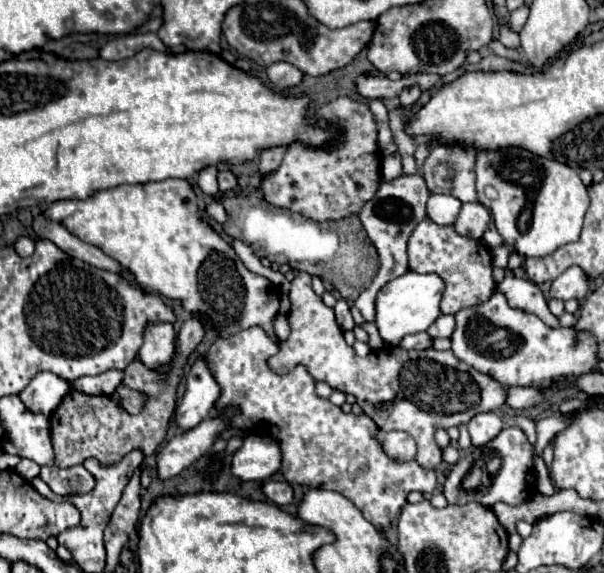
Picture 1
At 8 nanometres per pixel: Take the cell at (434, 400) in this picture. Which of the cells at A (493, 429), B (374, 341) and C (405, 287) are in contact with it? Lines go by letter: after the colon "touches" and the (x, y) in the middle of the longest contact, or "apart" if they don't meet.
A: touches (479, 413)
B: touches (378, 348)
C: touches (391, 345)

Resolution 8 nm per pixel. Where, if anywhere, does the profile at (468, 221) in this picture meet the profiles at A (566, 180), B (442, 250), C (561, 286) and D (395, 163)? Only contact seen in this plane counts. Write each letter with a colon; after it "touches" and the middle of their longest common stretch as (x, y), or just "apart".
A: touches (486, 207)
B: touches (462, 234)
C: apart
D: apart

